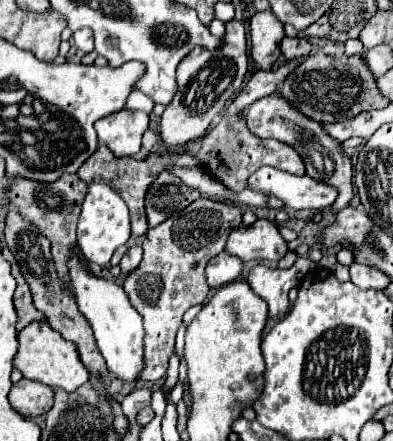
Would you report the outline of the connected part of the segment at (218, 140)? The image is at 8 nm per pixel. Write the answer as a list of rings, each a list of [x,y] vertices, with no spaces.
[[[222,116],[218,124],[214,122],[208,134],[200,140],[200,150],[196,152],[196,156],[208,166],[208,172],[212,172],[220,182],[224,182],[224,186],[228,186],[234,192],[244,190],[248,176],[256,172],[260,166],[274,166],[290,174],[304,174],[304,162],[294,148],[278,140],[262,140],[250,134],[242,116],[236,118]]]

